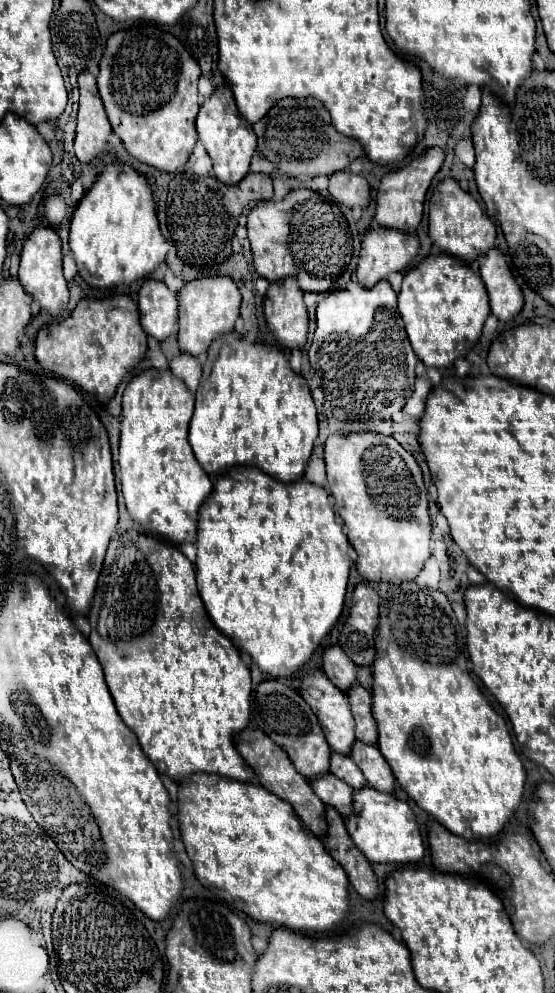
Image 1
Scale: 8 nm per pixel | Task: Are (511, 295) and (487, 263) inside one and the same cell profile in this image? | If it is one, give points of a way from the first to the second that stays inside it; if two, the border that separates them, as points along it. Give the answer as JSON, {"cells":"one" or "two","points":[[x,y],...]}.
{"cells":"one","points":[[509,286]]}

